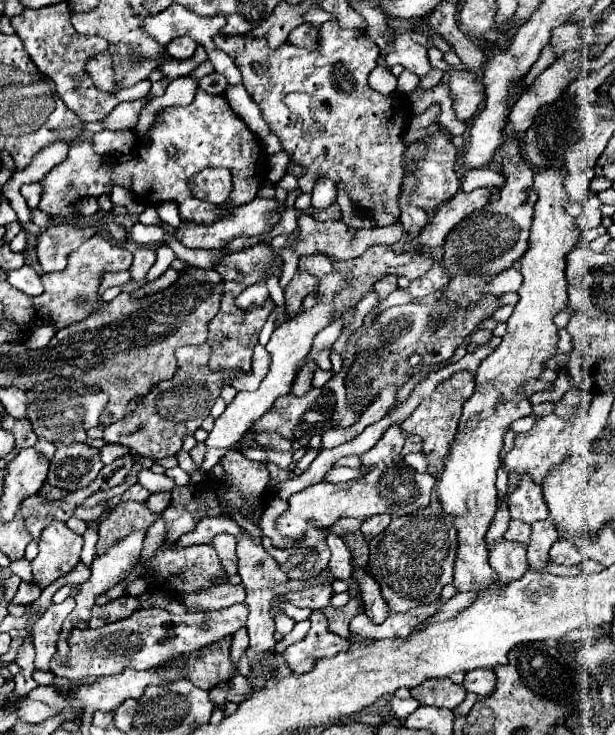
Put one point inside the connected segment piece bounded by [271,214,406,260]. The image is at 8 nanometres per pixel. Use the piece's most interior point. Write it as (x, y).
(332, 237)

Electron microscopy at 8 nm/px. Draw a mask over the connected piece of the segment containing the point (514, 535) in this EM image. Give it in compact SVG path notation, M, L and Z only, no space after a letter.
M511 520L511 522L509 522L509 530L505 532L505 538L509 538L509 540L519 540L519 542L523 542L523 544L529 544L529 534L531 534L531 526L529 526L529 524Z

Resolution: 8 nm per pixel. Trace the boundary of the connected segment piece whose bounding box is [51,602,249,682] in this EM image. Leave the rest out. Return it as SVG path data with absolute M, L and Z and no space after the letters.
M235 604L223 610L213 612L193 612L175 616L159 608L151 610L139 610L135 616L105 624L101 628L85 628L85 630L71 630L69 634L69 656L65 662L55 654L51 658L51 672L59 678L67 678L71 682L77 682L85 676L111 676L121 674L125 668L131 670L149 670L153 666L159 666L171 656L185 656L189 652L195 652L207 644L213 644L229 634L235 634L247 620L249 608L247 604Z

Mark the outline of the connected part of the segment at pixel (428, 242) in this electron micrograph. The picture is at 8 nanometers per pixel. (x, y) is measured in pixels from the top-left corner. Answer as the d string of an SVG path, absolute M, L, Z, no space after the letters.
M477 188L469 194L457 192L451 200L447 200L443 206L439 206L435 216L427 224L427 228L421 232L417 244L425 244L427 248L441 246L445 242L445 236L449 234L449 230L453 226L457 226L471 212L481 210L497 194L497 190L499 188Z

